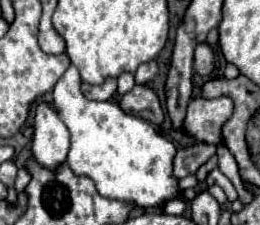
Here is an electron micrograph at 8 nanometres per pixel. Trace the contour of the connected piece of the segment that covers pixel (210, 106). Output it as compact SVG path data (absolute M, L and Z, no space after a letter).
M195 97L189 103L183 129L187 131L187 135L195 137L201 143L219 145L223 141L223 125L229 121L231 113L233 103L229 97Z

